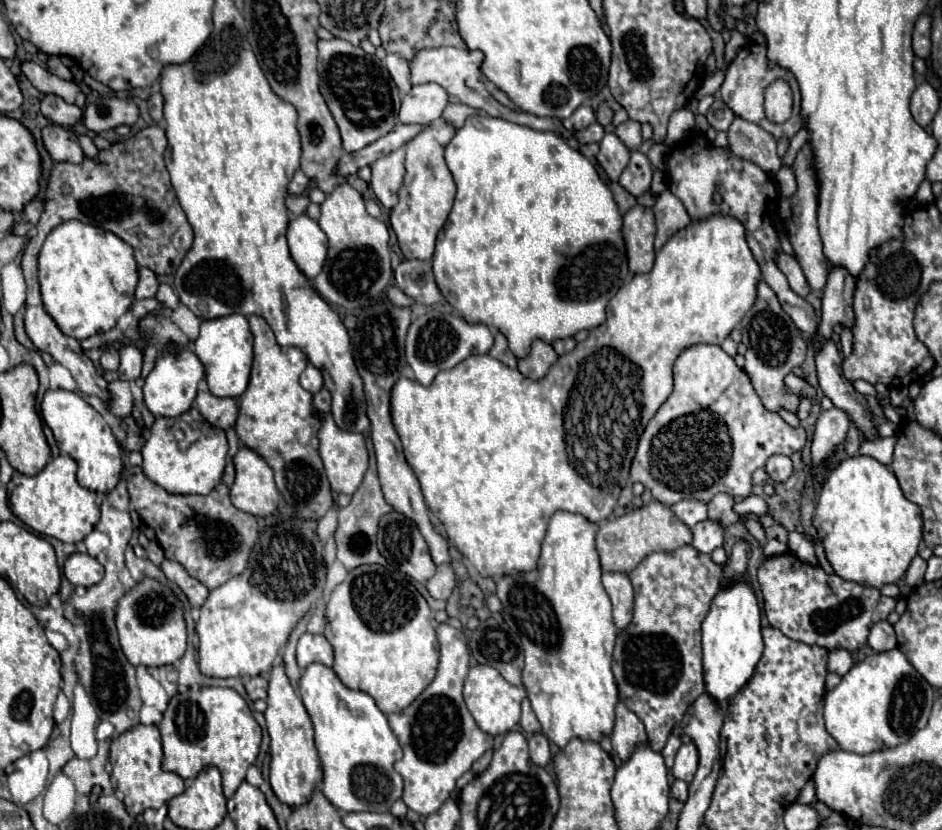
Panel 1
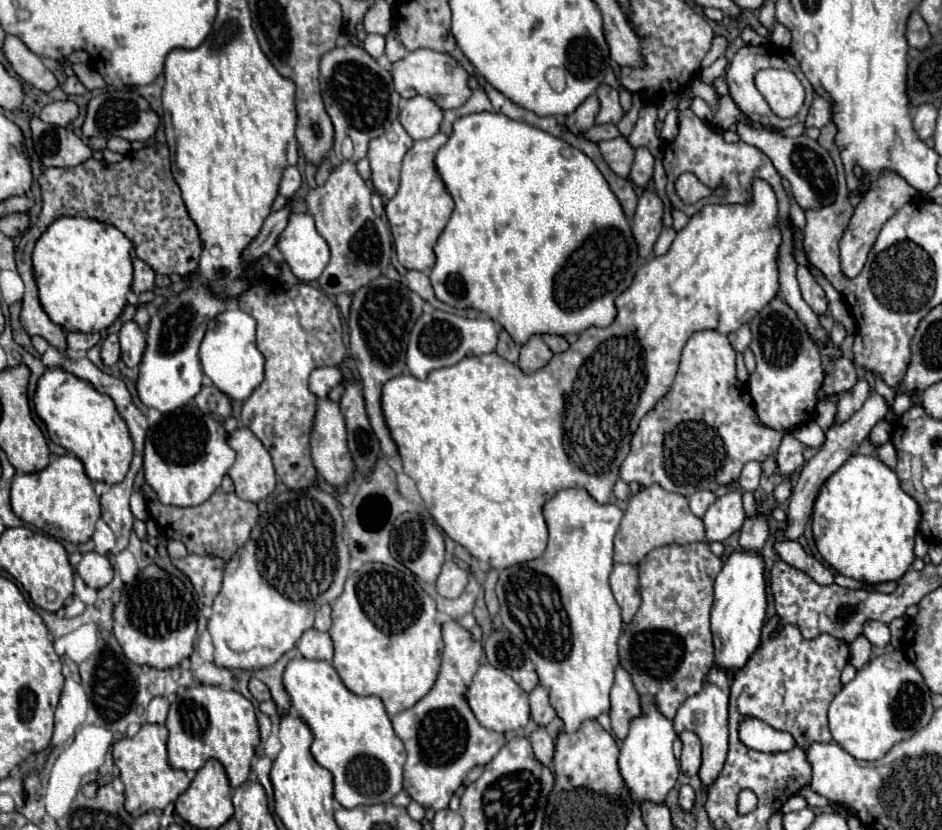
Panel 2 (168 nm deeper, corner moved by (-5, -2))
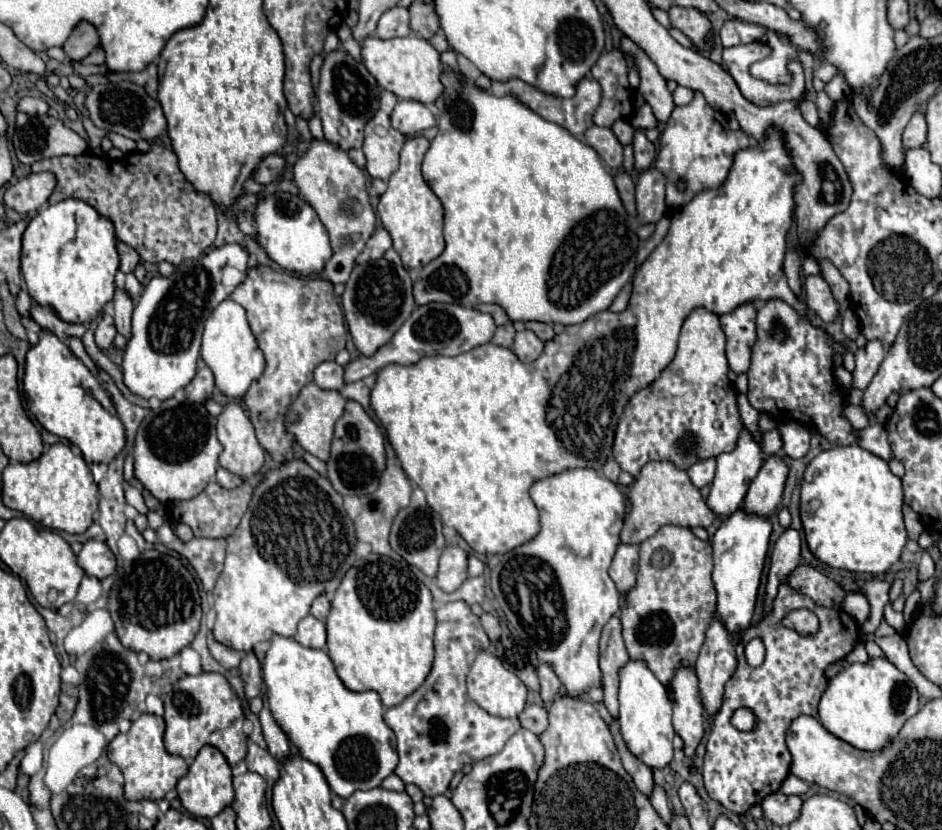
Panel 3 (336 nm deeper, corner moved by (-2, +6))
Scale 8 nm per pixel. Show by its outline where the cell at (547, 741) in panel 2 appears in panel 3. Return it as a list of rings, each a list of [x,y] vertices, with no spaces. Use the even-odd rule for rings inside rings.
[[[526,705],[526,709],[518,715],[524,729],[540,735],[548,727],[548,711],[544,705]]]

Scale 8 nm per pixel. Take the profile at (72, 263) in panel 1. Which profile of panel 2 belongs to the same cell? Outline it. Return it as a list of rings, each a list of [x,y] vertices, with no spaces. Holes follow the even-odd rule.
[[[59,217],[49,229],[41,235],[33,249],[33,273],[39,287],[39,299],[49,315],[49,319],[61,325],[65,331],[105,331],[113,325],[115,319],[123,313],[127,305],[127,293],[133,283],[133,243],[113,225],[101,225],[93,219],[81,217]]]

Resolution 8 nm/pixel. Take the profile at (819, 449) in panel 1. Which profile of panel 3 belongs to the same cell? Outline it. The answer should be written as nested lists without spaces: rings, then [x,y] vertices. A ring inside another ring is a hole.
[[[872,339],[868,341],[862,349],[856,351],[856,369],[854,369],[854,387],[856,389],[866,389],[868,383],[872,381],[872,377],[876,375],[882,357],[886,357],[886,349],[882,345],[882,341]]]

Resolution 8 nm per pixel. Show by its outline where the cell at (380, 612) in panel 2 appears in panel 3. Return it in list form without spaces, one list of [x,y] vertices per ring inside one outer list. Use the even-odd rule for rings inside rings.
[[[368,555],[342,579],[326,619],[328,655],[350,691],[376,691],[386,707],[414,693],[434,661],[434,627],[430,589],[412,573],[408,563]]]

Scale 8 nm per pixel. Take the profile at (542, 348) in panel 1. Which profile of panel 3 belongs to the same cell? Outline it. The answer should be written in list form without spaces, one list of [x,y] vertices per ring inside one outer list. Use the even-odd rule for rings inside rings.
[[[522,329],[516,333],[516,339],[514,339],[514,345],[512,345],[512,351],[516,353],[516,357],[520,361],[534,361],[540,357],[544,349],[544,343],[528,329]]]

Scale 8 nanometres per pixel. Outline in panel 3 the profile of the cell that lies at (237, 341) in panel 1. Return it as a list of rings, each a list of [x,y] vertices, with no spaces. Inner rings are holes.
[[[232,299],[222,301],[212,315],[206,319],[204,325],[204,337],[202,337],[202,349],[200,349],[202,359],[206,365],[212,369],[216,377],[216,387],[226,395],[226,397],[242,397],[250,383],[256,381],[262,371],[264,371],[264,353],[260,351],[250,325],[246,321],[246,311],[234,303]]]

